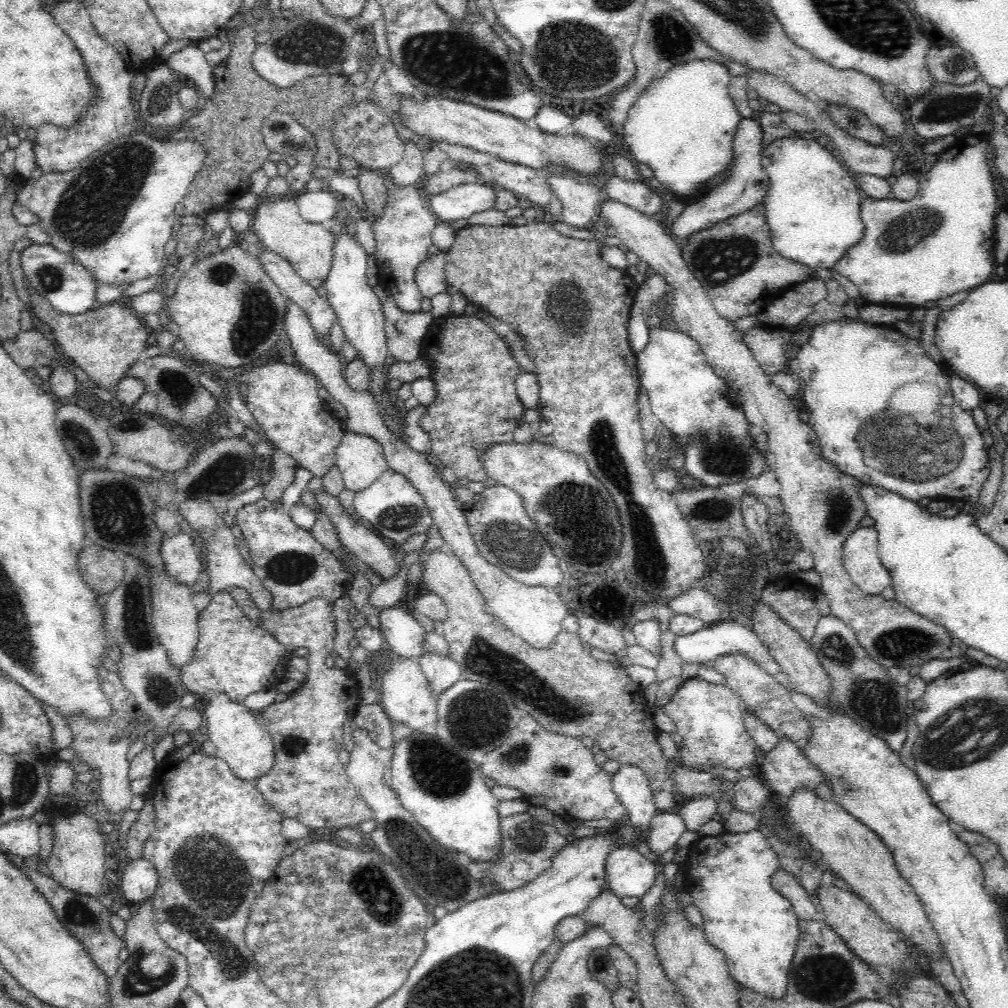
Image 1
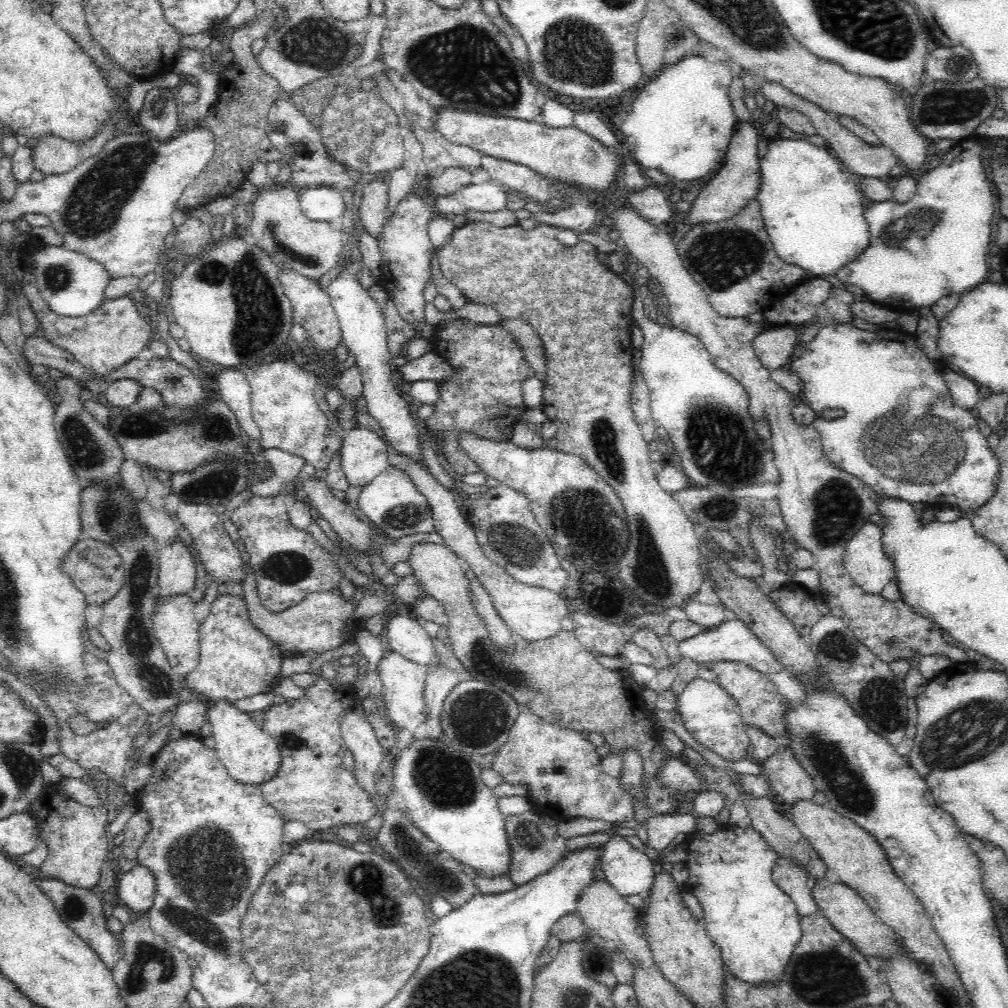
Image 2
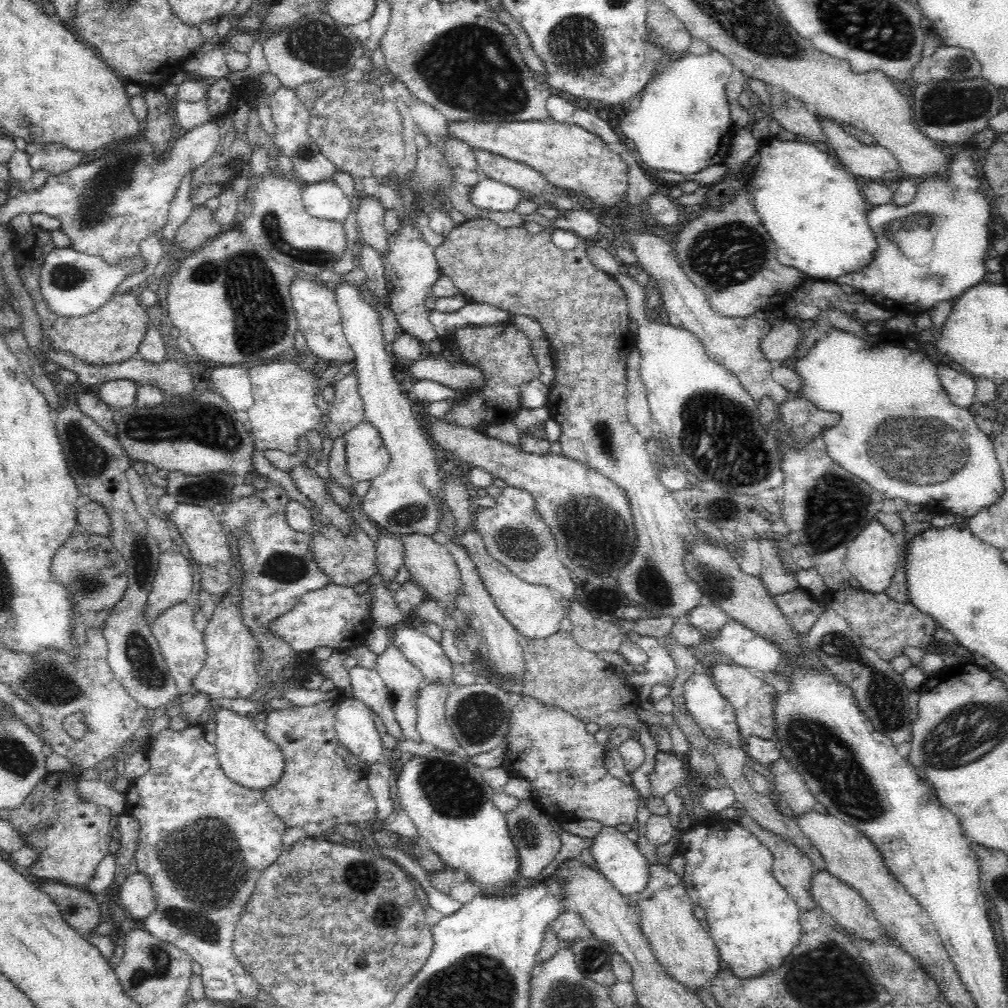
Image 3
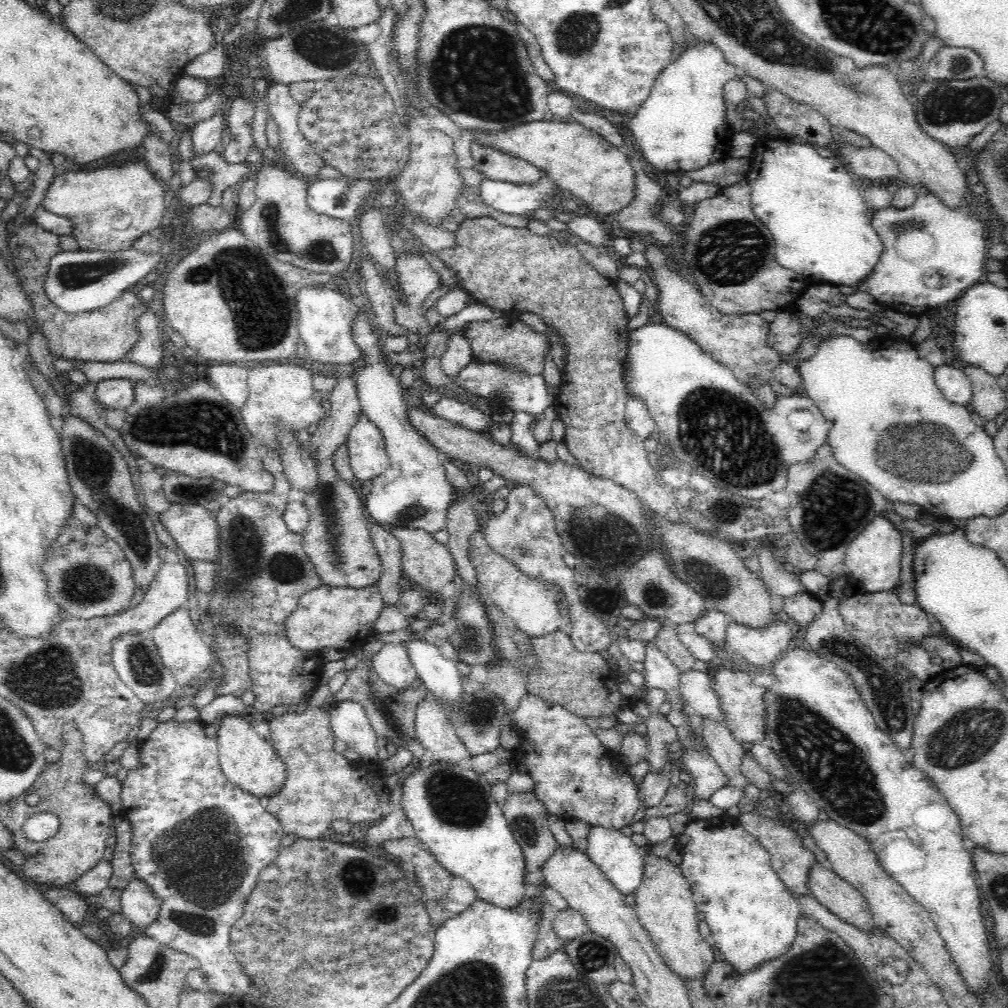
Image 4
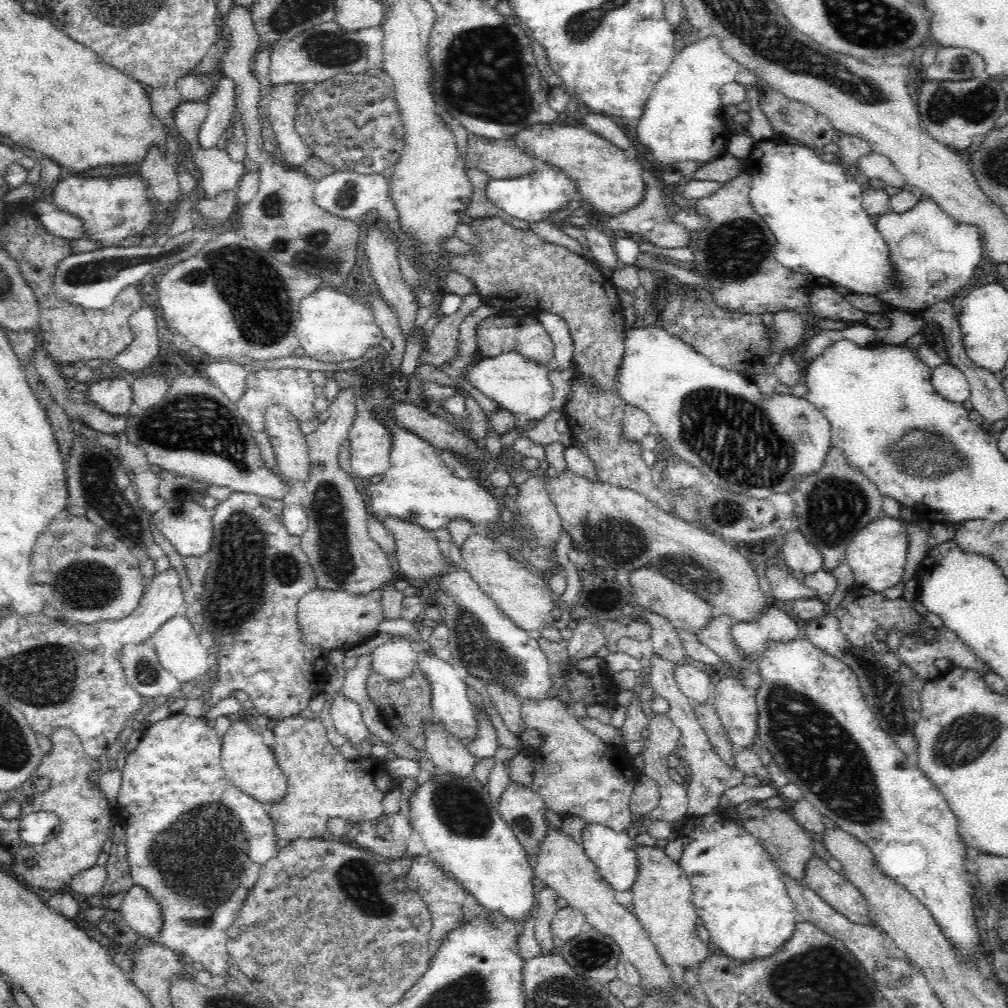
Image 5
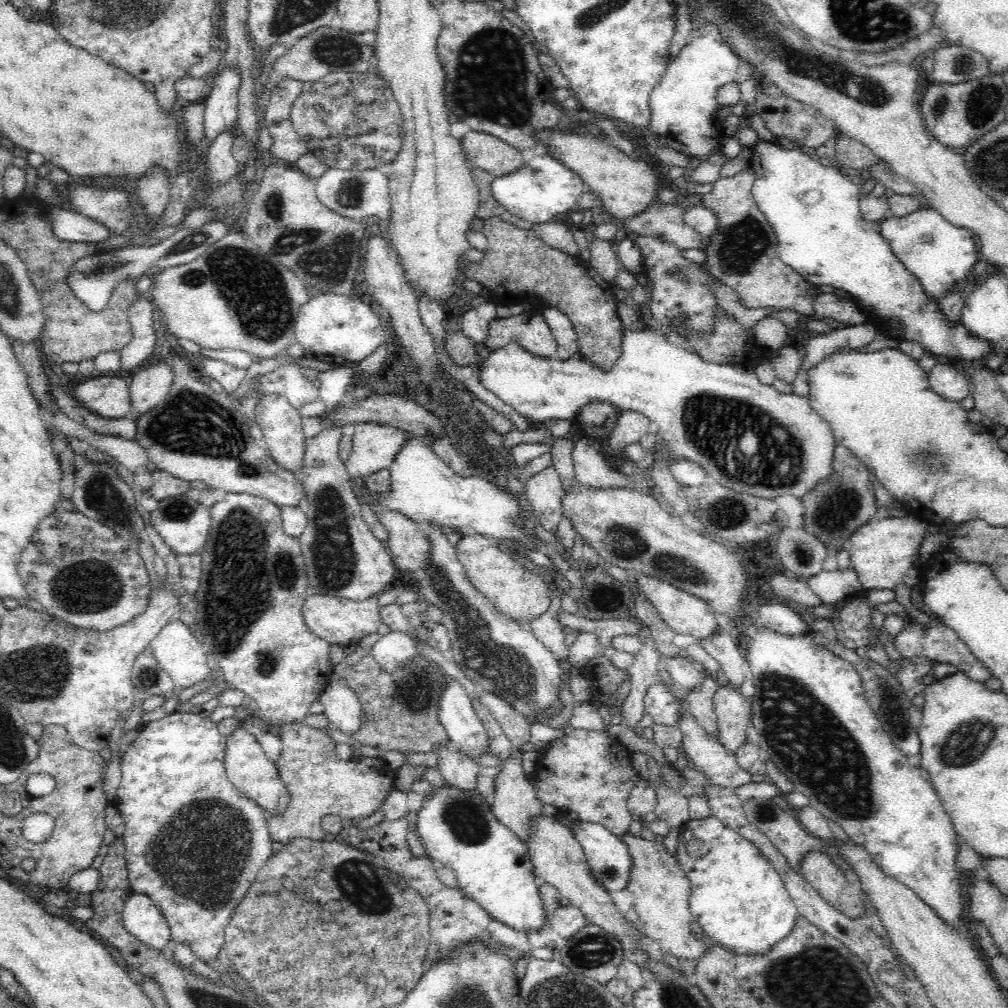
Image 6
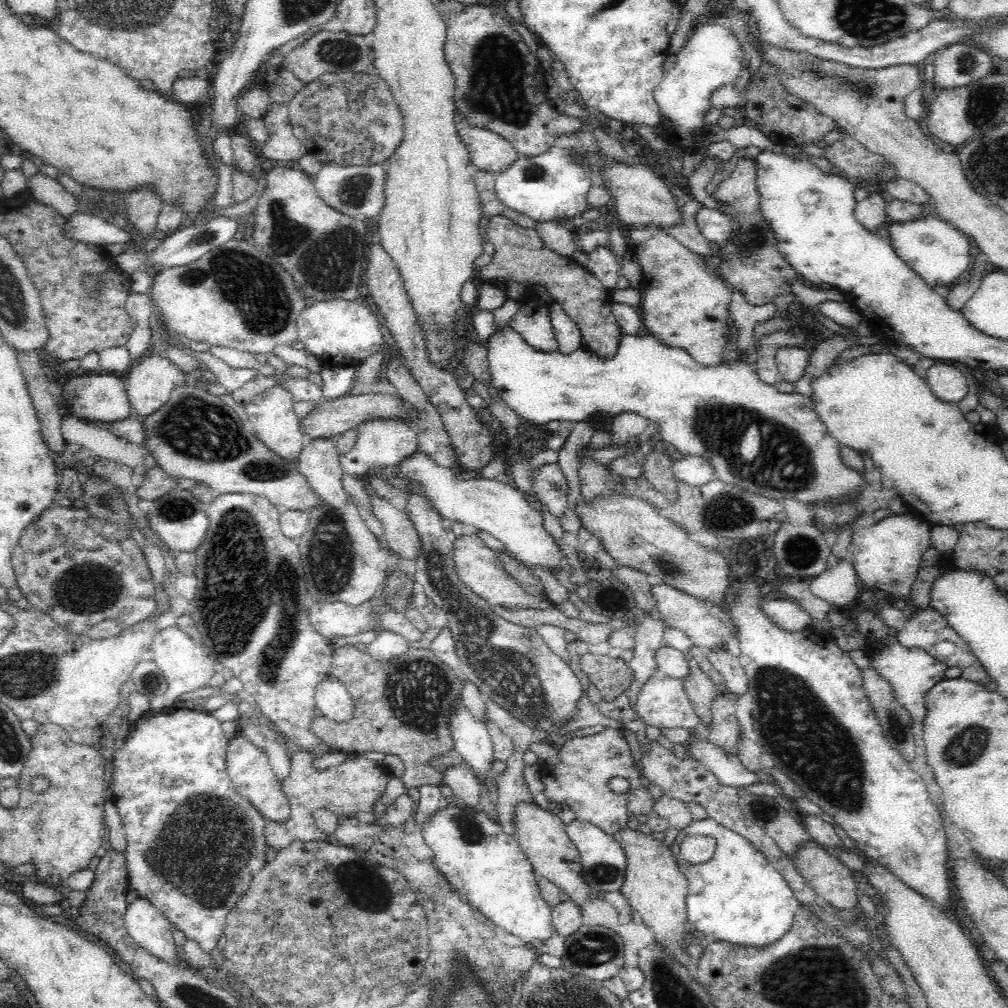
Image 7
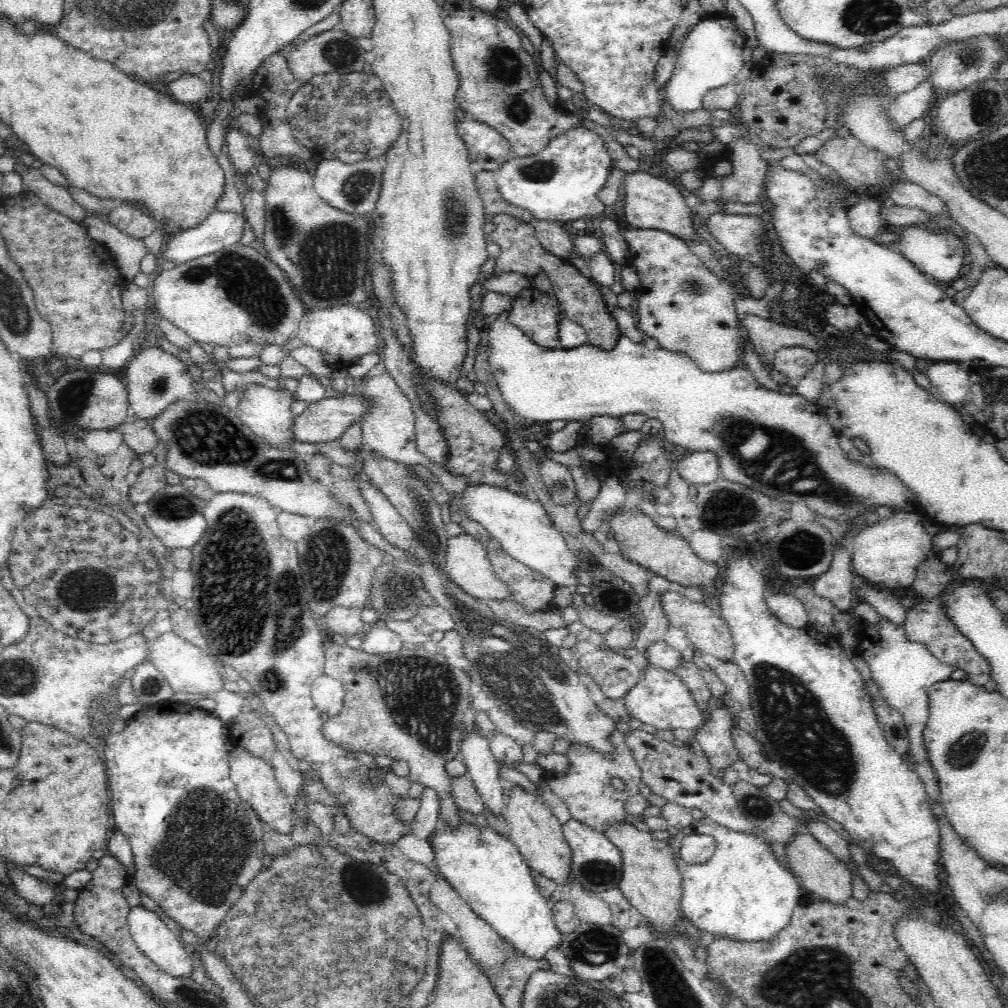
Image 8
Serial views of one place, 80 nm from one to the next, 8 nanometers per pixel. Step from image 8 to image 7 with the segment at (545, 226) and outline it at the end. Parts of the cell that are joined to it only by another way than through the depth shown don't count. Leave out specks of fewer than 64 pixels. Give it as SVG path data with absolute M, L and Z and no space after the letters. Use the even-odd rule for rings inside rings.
M554 221L536 223L535 228L546 248L562 256L572 257L579 249L577 235Z

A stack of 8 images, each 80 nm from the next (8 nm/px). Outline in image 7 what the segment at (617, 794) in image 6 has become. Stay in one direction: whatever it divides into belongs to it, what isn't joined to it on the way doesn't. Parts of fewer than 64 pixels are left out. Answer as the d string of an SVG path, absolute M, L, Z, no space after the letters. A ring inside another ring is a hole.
M609 727L593 735L575 737L559 748L557 762L544 763L539 768L547 800L566 806L578 820L595 824L612 836L628 827L631 815L627 810L627 800L641 782L640 772L621 731ZM615 776L626 778L629 782L627 792L615 793L608 787L608 782Z

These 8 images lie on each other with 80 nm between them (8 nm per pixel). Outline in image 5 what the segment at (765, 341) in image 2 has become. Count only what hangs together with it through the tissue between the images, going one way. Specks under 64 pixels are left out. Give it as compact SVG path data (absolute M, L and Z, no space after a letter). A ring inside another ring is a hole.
M780 311L774 313L772 328L767 330L768 340L781 352L790 351L804 334L804 320L796 311Z

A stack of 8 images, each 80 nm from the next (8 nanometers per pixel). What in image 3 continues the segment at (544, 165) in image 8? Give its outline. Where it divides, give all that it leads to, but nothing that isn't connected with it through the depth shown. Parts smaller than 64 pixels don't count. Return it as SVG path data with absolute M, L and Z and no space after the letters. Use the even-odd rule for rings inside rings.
M488 178L478 181L468 197L472 206L497 213L514 210L521 198L529 198L507 184Z

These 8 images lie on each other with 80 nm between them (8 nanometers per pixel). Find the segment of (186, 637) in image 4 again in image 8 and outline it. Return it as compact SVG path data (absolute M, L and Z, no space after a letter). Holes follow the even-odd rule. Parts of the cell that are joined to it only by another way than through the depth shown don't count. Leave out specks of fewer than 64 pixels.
M166 632L166 634L158 636L154 642L150 642L148 656L152 656L148 659L164 675L172 689L172 694L190 692L190 694L200 694L202 697L206 697L212 692L222 689L222 679L220 680L220 676L218 676L218 668L214 666L214 660L175 632Z

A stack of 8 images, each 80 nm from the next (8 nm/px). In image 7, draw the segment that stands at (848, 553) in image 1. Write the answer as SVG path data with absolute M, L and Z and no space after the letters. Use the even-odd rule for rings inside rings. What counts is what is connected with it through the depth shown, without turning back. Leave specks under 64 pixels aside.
M890 516L884 520L877 521L872 526L855 530L850 540L850 549L852 549L853 567L855 568L860 584L864 588L886 591L894 595L894 599L909 602L911 586L917 579L919 571L919 562L922 552L928 548L931 540L929 539L929 528L932 524L926 520L920 520L920 516Z

